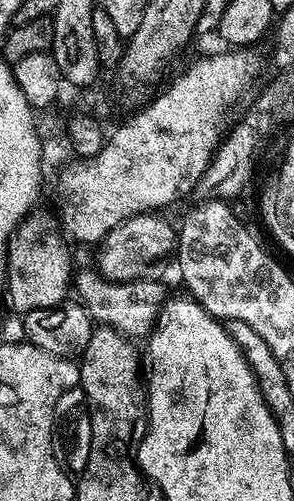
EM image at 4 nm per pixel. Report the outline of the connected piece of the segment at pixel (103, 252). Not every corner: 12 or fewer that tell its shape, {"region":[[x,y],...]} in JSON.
{"region":[[162,213],[125,219],[102,238],[107,279],[161,280],[178,245]]}

